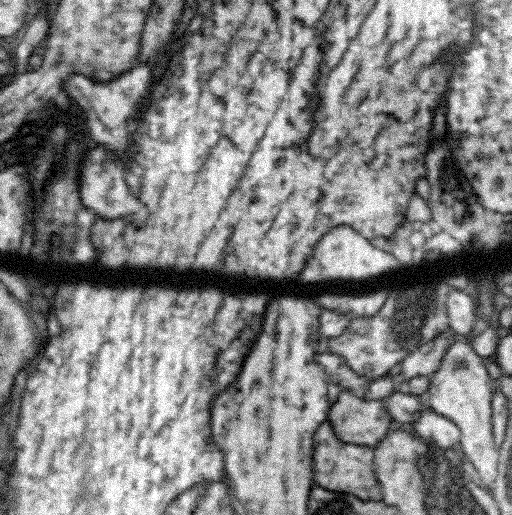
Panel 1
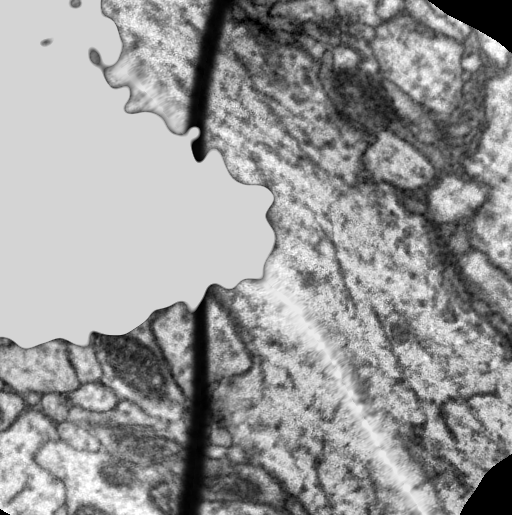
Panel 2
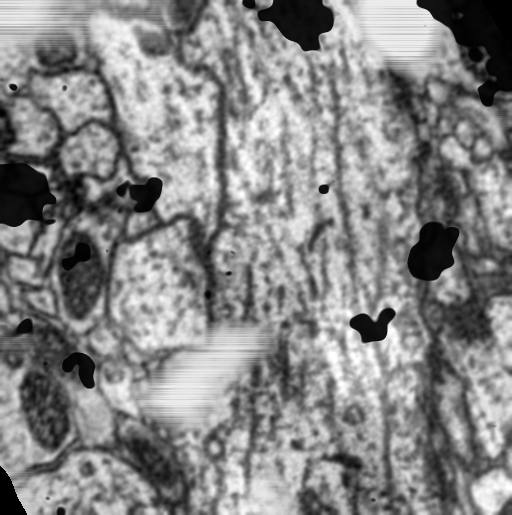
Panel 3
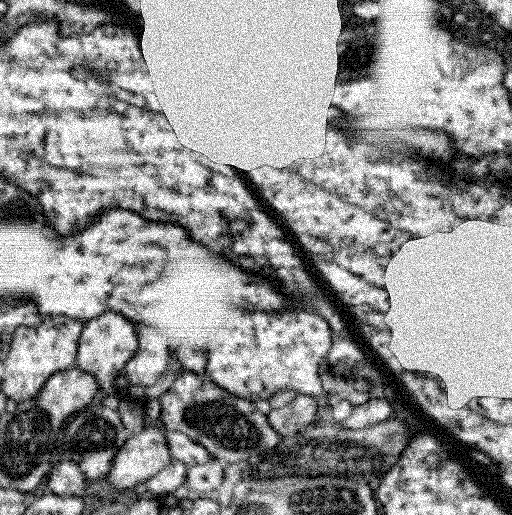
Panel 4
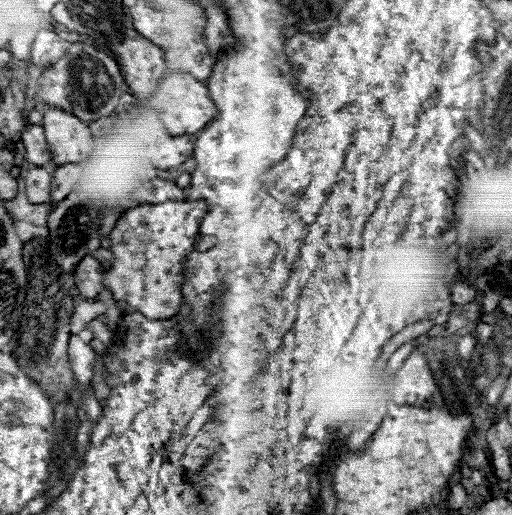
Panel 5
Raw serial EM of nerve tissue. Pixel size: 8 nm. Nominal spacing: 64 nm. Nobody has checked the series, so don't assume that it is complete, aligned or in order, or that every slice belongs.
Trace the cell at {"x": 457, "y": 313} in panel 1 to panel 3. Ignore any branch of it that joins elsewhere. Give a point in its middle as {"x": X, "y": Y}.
{"x": 25, "y": 270}

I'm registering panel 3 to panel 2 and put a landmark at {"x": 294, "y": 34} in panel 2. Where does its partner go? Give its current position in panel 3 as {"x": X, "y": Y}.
{"x": 424, "y": 110}

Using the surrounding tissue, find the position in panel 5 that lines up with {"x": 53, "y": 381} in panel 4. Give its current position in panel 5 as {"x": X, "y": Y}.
{"x": 149, "y": 47}

